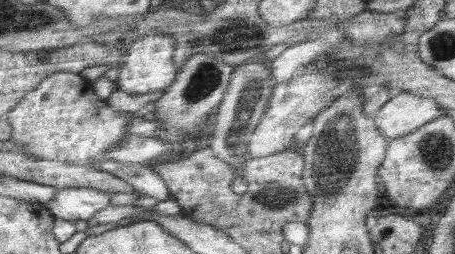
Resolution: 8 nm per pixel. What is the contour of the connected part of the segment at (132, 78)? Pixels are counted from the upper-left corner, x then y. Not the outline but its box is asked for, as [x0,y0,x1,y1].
[115,31,175,94]

